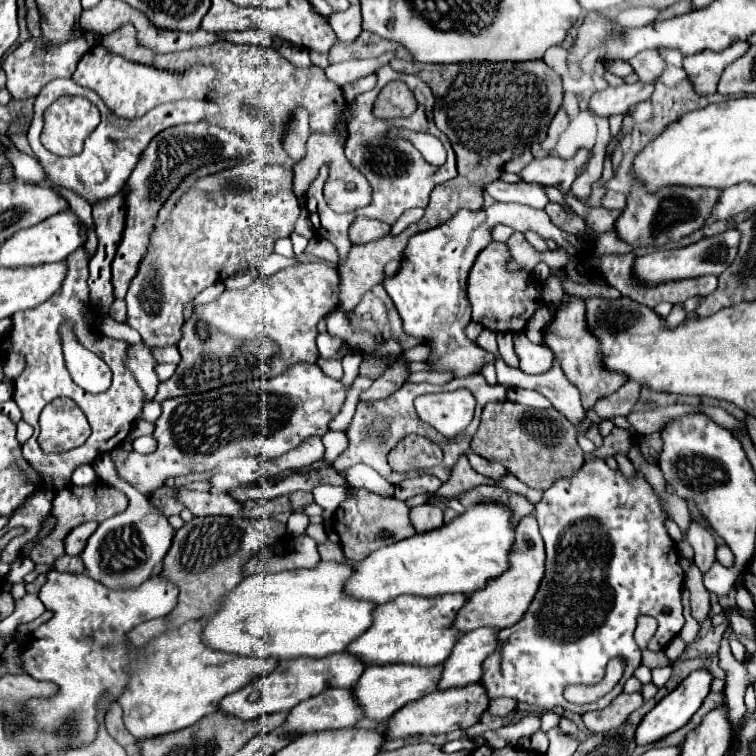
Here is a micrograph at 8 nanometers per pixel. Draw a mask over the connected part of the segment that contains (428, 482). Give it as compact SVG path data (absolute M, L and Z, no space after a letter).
M428 474L406 478L406 480L403 480L396 486L396 494L394 496L400 498L400 500L406 500L406 498L411 498L418 494L424 494L426 492L434 493L442 484L438 478Z

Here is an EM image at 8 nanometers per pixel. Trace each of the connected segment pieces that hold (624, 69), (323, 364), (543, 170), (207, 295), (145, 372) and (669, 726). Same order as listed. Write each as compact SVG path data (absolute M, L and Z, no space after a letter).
M608 60L606 62L606 70L612 72L612 74L616 74L616 76L620 76L620 78L624 78L624 76L628 76L628 74L634 72L632 66L626 60Z
M318 356L318 360L316 360L316 364L322 368L322 372L326 374L326 376L330 376L330 378L340 378L342 374L340 374L340 370L338 370L338 360L326 360L326 358L322 358L322 356Z
M578 150L576 158L562 160L558 156L546 156L540 160L532 160L522 172L522 182L540 182L546 186L558 186L560 190L570 190L572 182L576 180L578 166L586 164L590 158L588 150Z
M222 282L217 283L218 284L213 284L208 288L204 289L200 294L195 297L194 308L198 305L213 301L225 290L225 286Z
M138 342L138 344L128 344L128 352L126 352L126 368L130 368L130 372L134 372L138 386L146 392L146 402L150 402L156 394L156 388L160 384L158 374L156 374L156 358L152 354L152 348L146 342Z
M698 668L694 670L686 680L682 680L682 684L678 684L678 688L674 688L674 692L670 692L666 698L660 700L660 704L656 704L640 722L638 730L636 730L636 744L652 744L662 740L664 736L668 736L670 732L676 732L678 728L682 728L692 716L694 712L702 706L704 698L710 692L710 684L712 684L714 676L706 670L706 668Z

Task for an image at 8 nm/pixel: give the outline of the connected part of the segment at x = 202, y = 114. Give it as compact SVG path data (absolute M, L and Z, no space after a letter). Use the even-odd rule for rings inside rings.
M58 78L58 80L50 80L50 84L46 84L42 88L42 92L38 94L38 112L34 112L34 120L32 120L32 126L30 126L30 146L32 146L34 154L38 156L42 168L46 170L46 174L50 178L50 184L58 184L58 186L76 190L90 204L94 204L94 202L98 202L102 198L108 198L108 196L116 194L126 184L126 180L130 178L132 168L138 164L142 152L148 148L150 140L158 132L162 132L162 130L166 130L166 128L170 128L174 124L200 122L200 120L208 120L208 118L218 116L218 114L220 114L220 108L216 104L212 104L212 102L204 102L204 100L174 100L174 102L160 104L158 108L152 108L148 114L144 114L138 120L122 120L120 116L114 116L110 112L110 108L106 108L106 104L102 102L102 98L94 90L88 90L88 88L78 86L72 78ZM62 94L84 96L90 102L94 102L98 106L100 114L102 114L102 122L86 138L84 150L80 154L68 156L68 158L62 158L62 156L56 156L56 154L48 152L42 146L42 142L40 142L40 134L42 134L42 126L44 126L44 110L56 98L60 98Z

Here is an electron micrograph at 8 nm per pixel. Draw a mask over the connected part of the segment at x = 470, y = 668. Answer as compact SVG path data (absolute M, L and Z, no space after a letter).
M476 628L460 636L450 658L444 662L444 672L438 688L456 688L480 682L484 660L498 646L496 628Z

